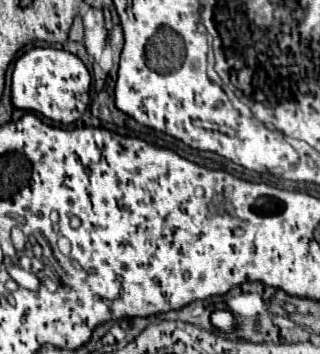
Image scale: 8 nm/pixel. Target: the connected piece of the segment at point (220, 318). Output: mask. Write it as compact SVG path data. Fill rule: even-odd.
M217 309L211 313L211 325L223 333L231 333L237 329L237 321L231 311L227 309Z

